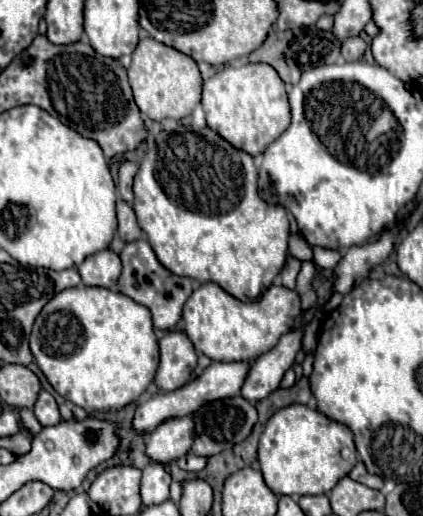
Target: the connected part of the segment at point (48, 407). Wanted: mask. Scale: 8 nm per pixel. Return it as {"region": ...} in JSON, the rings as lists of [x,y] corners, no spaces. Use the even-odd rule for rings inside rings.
{"region":[[[45,389],[39,393],[39,399],[37,399],[35,407],[33,407],[33,413],[35,413],[35,417],[39,419],[41,425],[55,425],[55,423],[61,421],[59,407],[57,407],[53,395],[47,393]]]}

